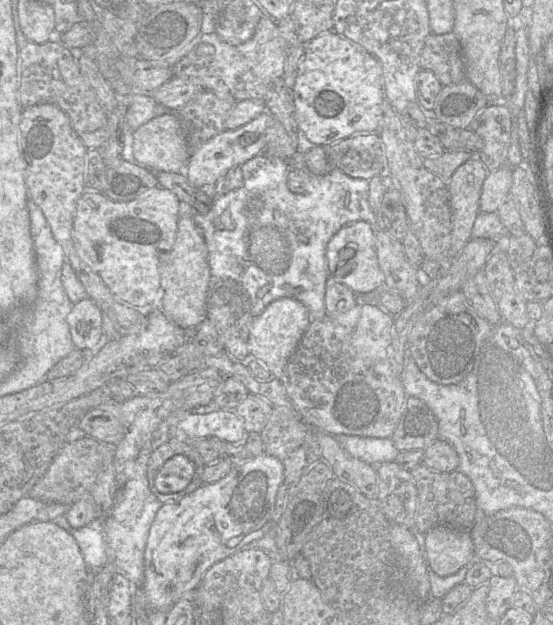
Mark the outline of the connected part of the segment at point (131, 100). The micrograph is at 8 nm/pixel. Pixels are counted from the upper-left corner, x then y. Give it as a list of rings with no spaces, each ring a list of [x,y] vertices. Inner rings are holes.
[[[131,93],[120,96],[126,105],[126,113],[123,117],[123,134],[126,139],[123,142],[122,158],[133,161],[133,134],[135,130],[152,118],[172,112],[170,108],[157,102],[151,94]]]

